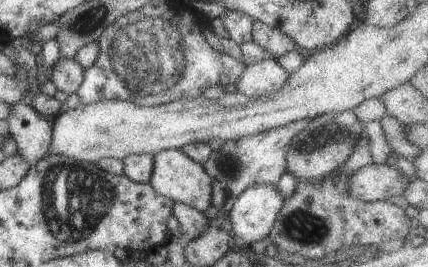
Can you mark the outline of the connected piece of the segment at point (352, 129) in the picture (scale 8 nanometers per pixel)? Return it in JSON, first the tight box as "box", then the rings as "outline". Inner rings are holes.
{"box":[285,109,366,181],"outline":[[[352,109],[341,112],[331,111],[316,116],[291,141],[291,146],[285,156],[287,158],[286,172],[291,172],[299,181],[313,181],[330,176],[351,156],[358,142],[359,133],[363,133],[366,126],[357,118]]]}

